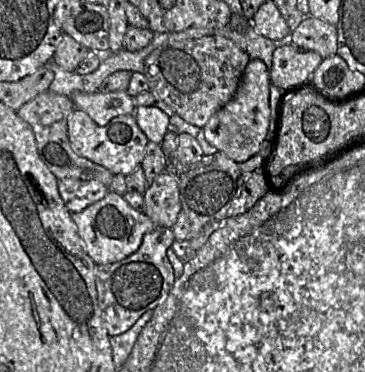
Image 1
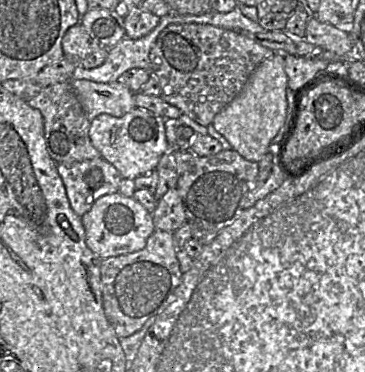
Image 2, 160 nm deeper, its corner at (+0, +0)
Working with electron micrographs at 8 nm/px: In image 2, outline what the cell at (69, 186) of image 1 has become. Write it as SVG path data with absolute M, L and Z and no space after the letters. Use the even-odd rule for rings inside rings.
M102 157L57 165L70 206L82 217L101 196L118 192L122 176Z

